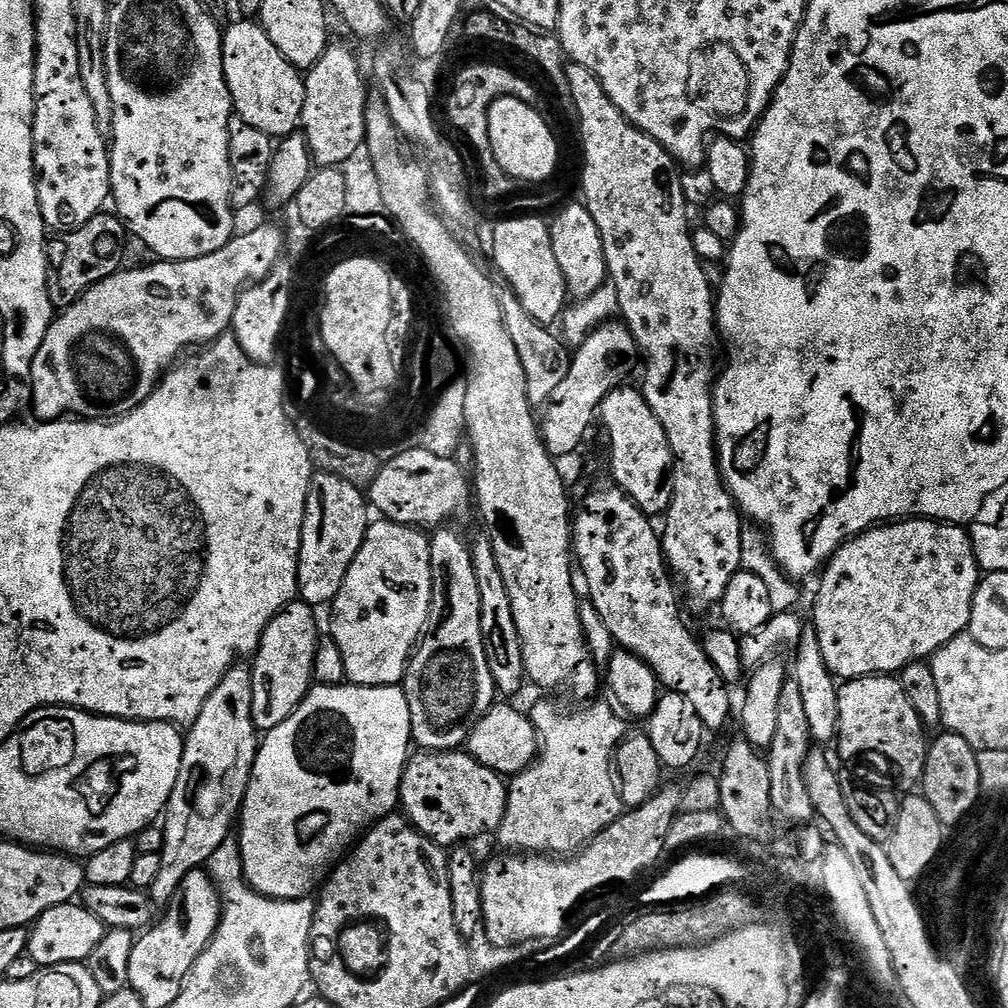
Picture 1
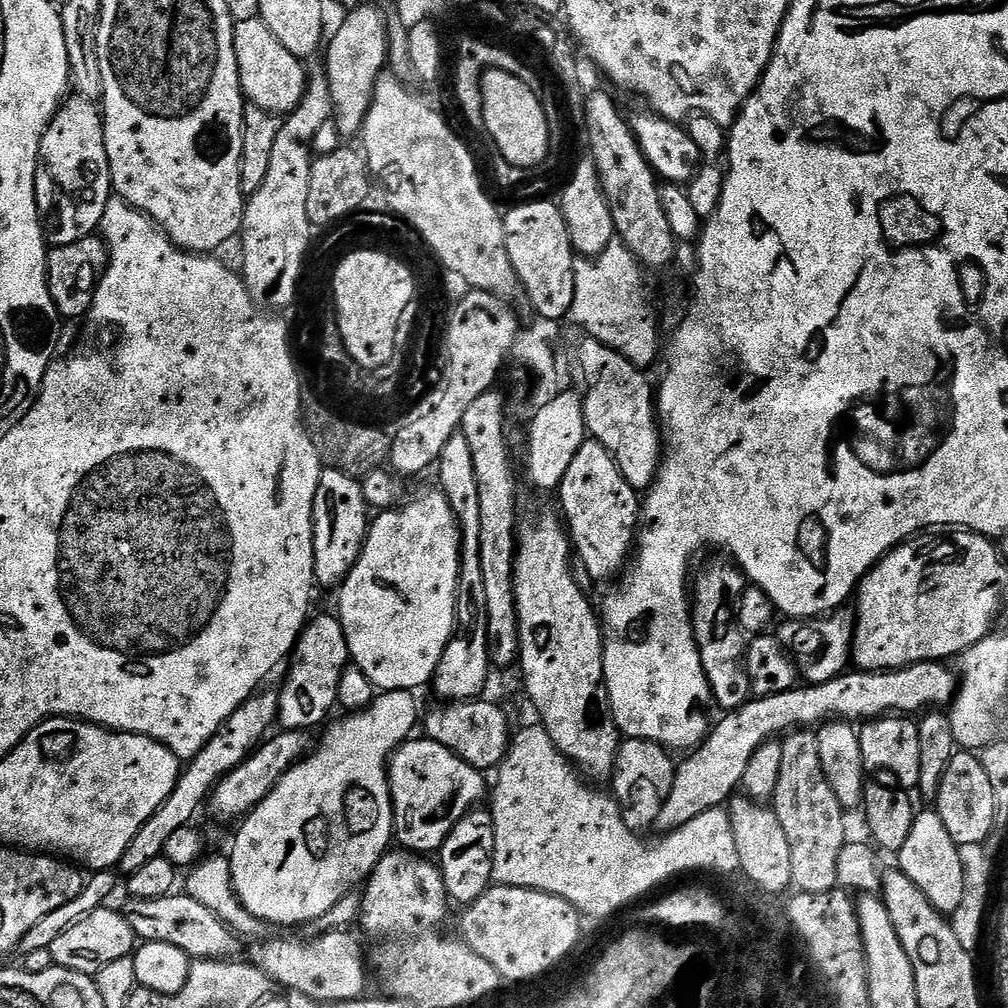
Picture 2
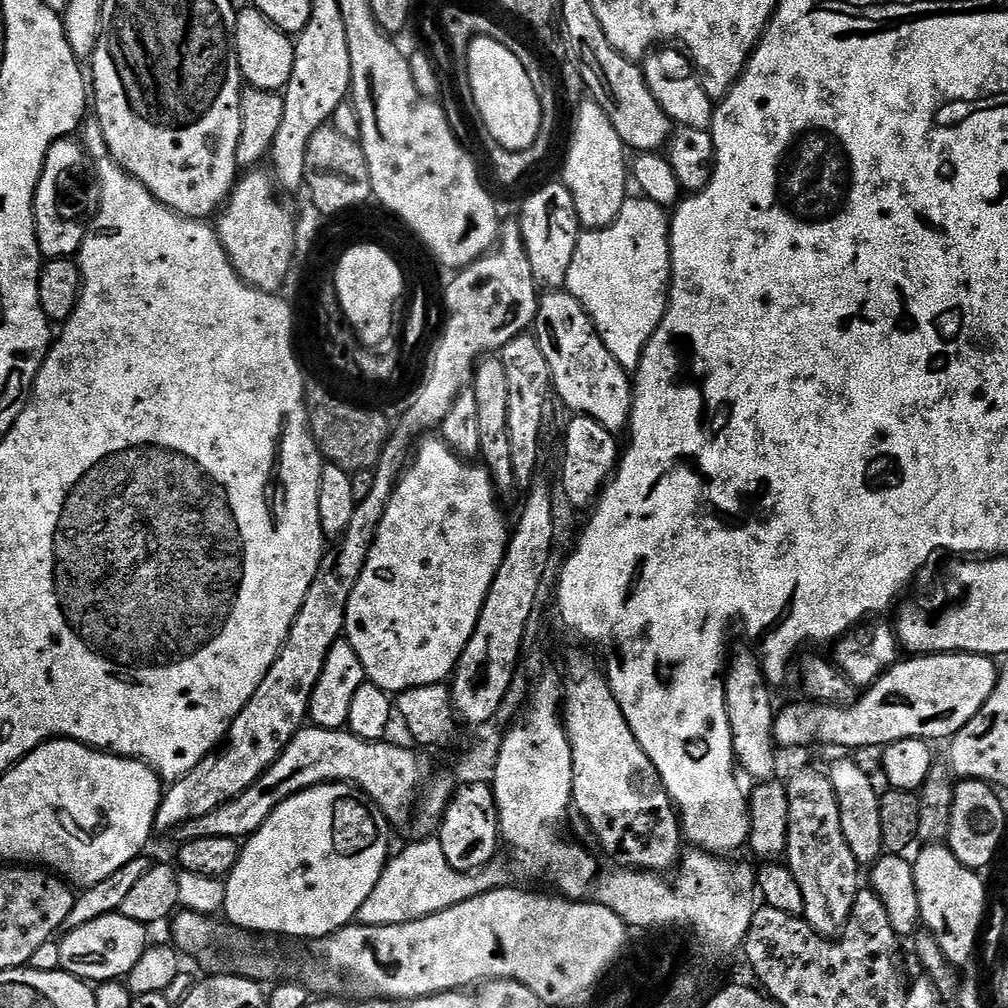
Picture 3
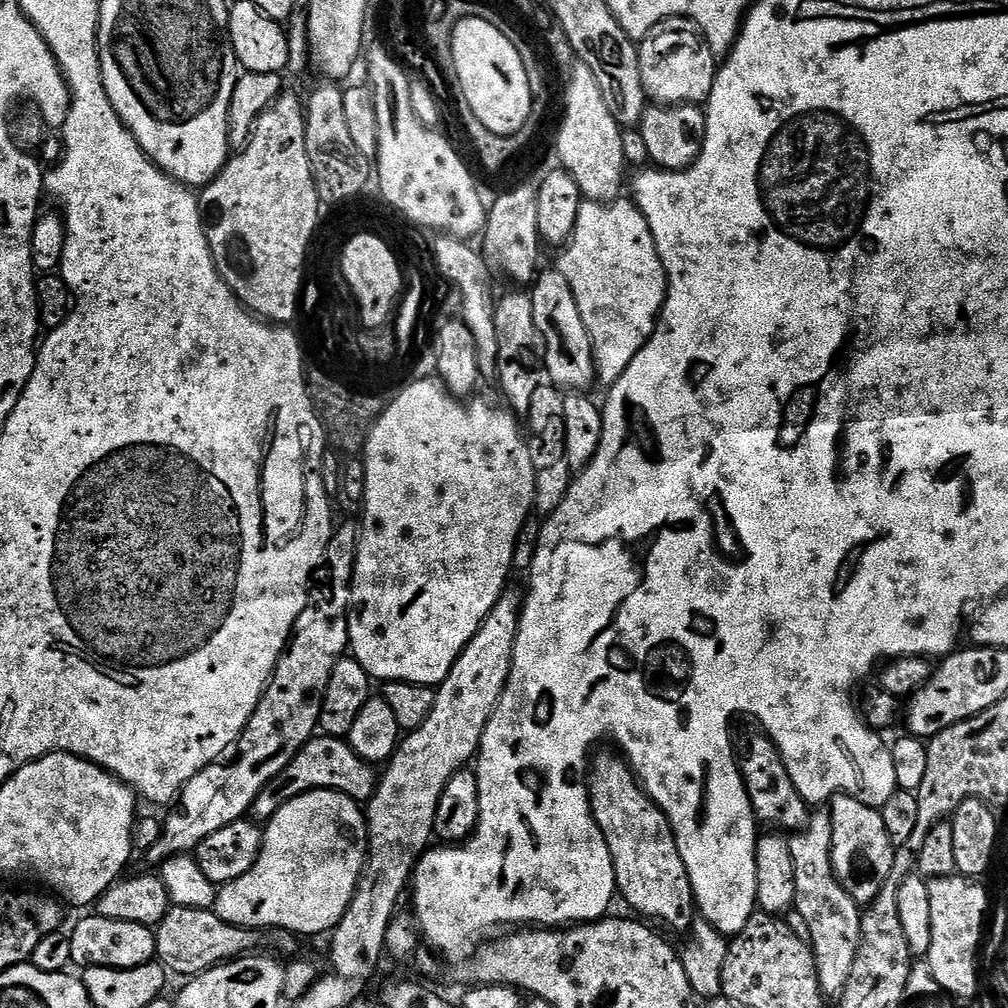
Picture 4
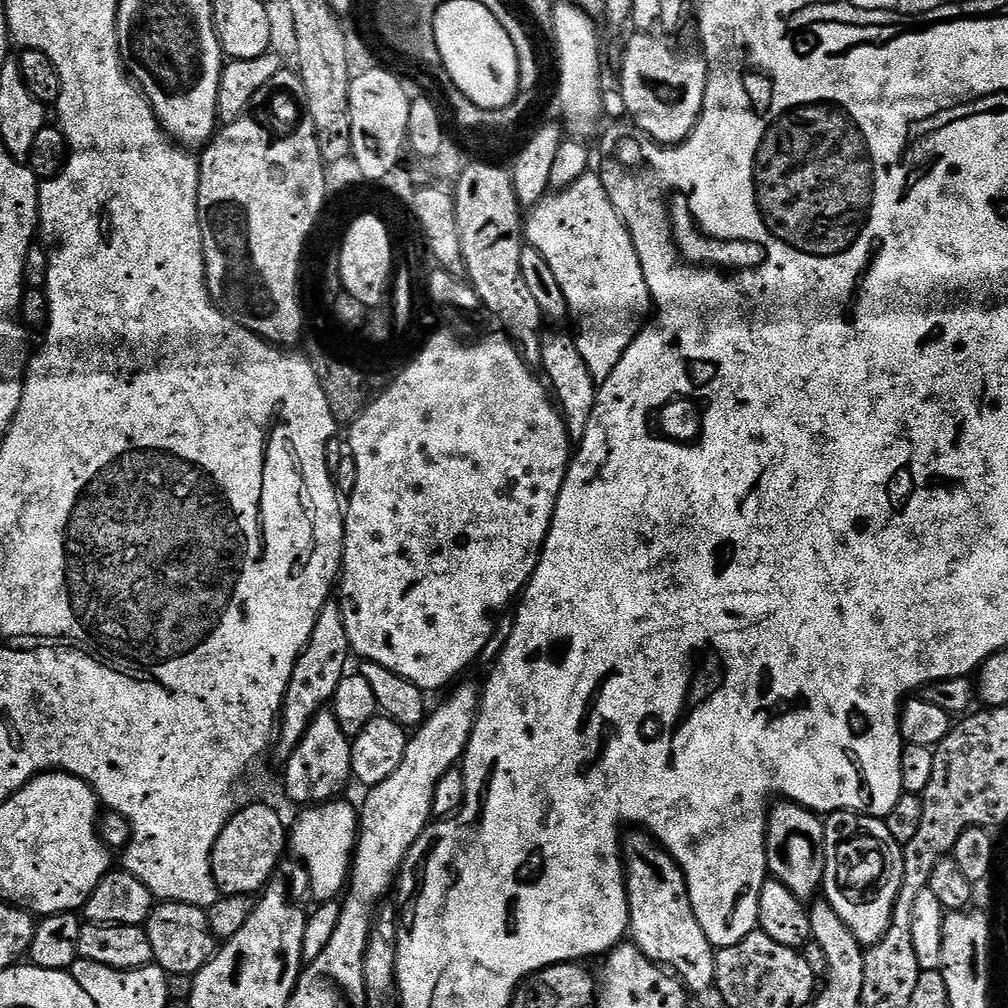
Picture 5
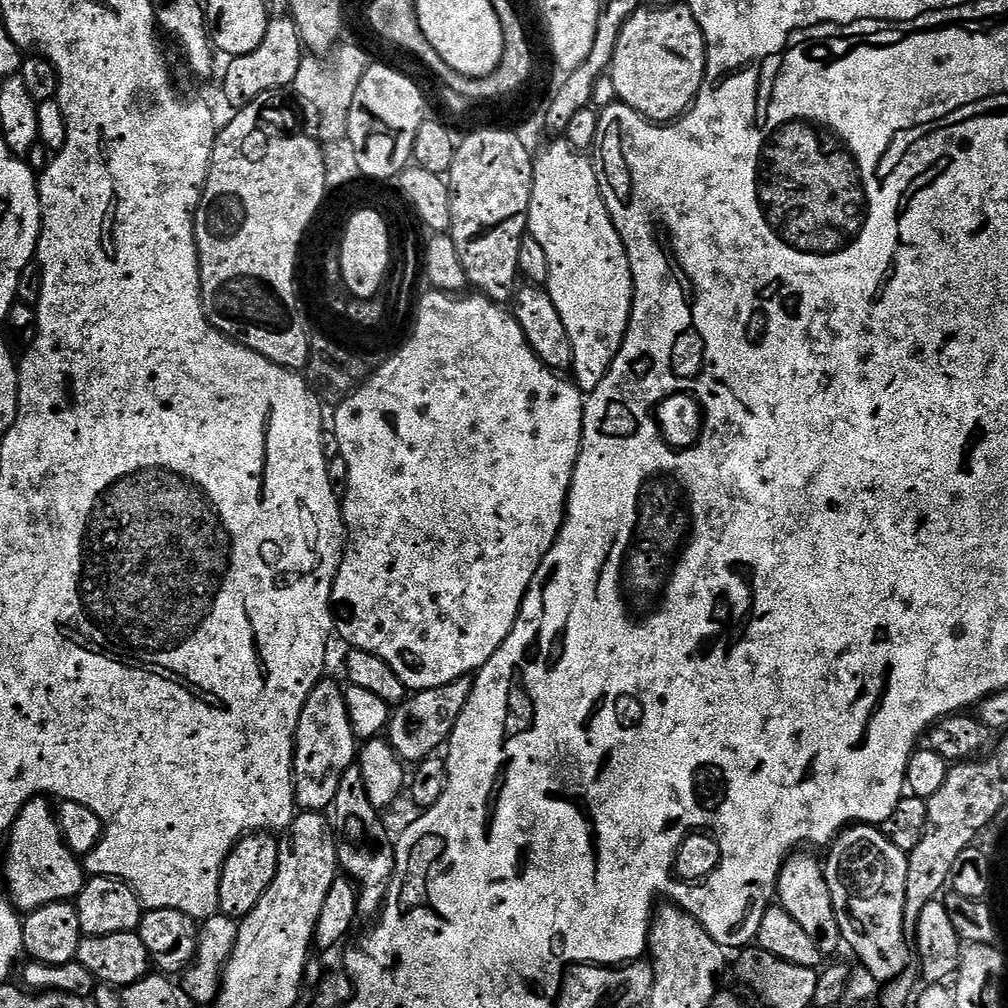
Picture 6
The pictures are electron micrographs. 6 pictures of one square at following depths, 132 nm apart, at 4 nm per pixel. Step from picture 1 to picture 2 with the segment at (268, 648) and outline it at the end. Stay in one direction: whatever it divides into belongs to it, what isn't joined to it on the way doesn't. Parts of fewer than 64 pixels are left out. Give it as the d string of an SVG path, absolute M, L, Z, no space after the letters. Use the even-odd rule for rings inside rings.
M335 615L315 616L307 621L306 627L300 632L291 657L292 665L291 660L287 665L288 677L284 685L278 688L276 715L279 727L284 730L309 730L315 724L323 725L329 719L328 711L337 707L338 682L342 670L350 664L346 634L339 619Z

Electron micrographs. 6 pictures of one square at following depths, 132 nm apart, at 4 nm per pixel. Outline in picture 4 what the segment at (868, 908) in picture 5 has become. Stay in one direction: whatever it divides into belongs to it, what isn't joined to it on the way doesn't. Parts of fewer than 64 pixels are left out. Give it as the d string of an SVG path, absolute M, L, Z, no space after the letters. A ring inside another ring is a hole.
M833 796L830 801L832 814L832 865L837 882L854 898L854 902L867 906L878 898L878 890L886 886L892 867L896 861L896 848L886 834L886 825L882 822L877 809L858 802L853 796Z

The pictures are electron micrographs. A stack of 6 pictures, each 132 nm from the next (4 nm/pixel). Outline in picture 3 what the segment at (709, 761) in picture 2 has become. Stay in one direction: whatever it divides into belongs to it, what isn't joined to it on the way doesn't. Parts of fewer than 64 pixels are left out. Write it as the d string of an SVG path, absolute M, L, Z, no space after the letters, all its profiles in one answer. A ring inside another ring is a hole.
M976 652L916 654L881 672L878 679L851 702L807 702L793 708L781 707L776 714L772 735L781 749L800 748L811 740L820 744L837 744L840 748L876 749L902 738L944 742L962 730L978 710L982 710L996 689L997 675L997 661Z

